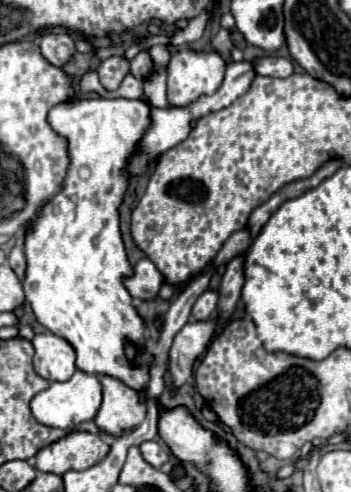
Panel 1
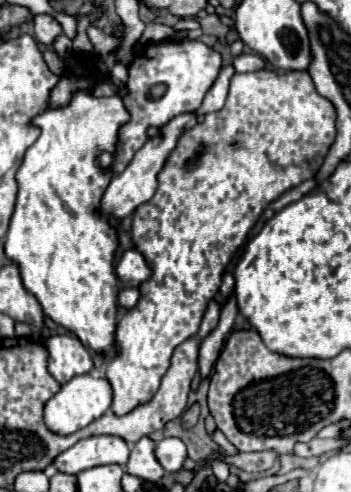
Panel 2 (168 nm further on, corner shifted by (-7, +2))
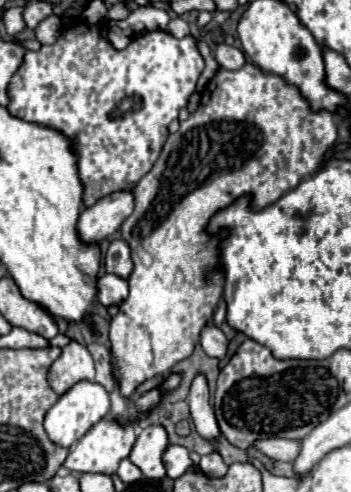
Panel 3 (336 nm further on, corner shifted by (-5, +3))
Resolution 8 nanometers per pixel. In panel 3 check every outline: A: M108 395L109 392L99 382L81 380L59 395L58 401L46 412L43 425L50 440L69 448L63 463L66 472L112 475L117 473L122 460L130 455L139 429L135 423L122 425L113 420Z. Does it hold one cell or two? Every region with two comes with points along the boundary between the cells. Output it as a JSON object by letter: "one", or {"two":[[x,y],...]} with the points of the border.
{"A":{"two":[[109,414],[88,429],[70,449]]}}

